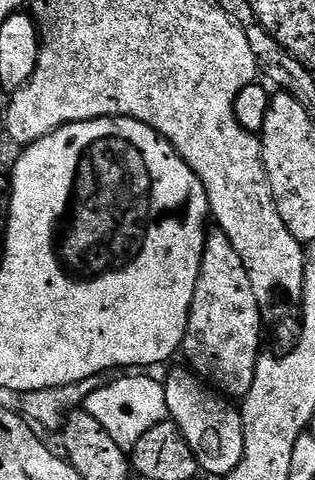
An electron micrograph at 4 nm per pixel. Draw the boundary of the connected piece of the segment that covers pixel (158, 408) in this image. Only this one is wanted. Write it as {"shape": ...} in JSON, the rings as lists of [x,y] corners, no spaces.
{"shape":[[[134,375],[119,376],[122,377],[119,381],[110,381],[107,385],[92,390],[84,402],[86,412],[95,414],[100,427],[104,427],[104,431],[108,431],[108,435],[112,435],[112,439],[116,439],[118,446],[124,450],[134,446],[140,435],[144,435],[144,431],[148,431],[156,423],[167,420],[168,417],[162,390],[163,382],[158,379],[153,381],[150,377],[130,376]]]}

